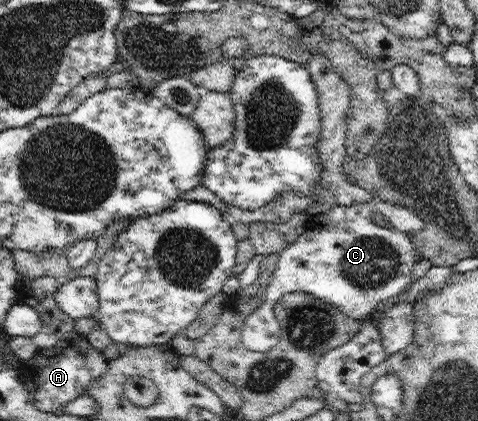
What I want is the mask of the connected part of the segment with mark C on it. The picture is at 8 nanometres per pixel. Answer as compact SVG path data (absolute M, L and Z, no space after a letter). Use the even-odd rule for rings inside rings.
M376 195L365 203L357 203L349 207L336 204L326 210L313 211L307 231L279 253L269 287L265 291L265 300L244 322L241 344L255 352L266 353L273 350L280 339L280 323L275 315L277 301L281 301L281 297L293 292L315 295L355 321L372 318L380 308L390 306L392 302L401 299L407 288L411 286L414 278L411 270L419 256L407 232L420 231L423 227L424 221L414 211L404 205L387 203ZM372 213L383 215L391 223L391 228L383 224L379 225L371 218Z

